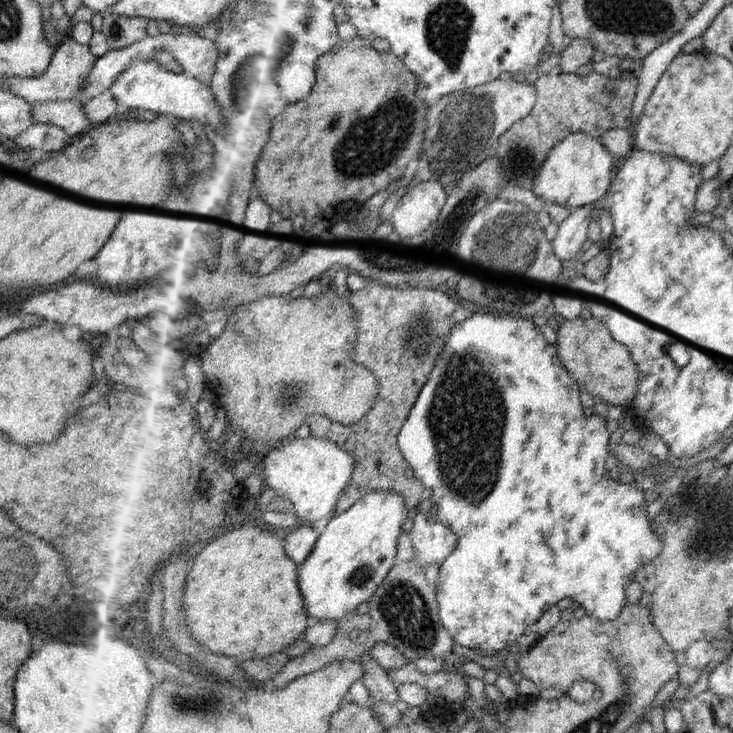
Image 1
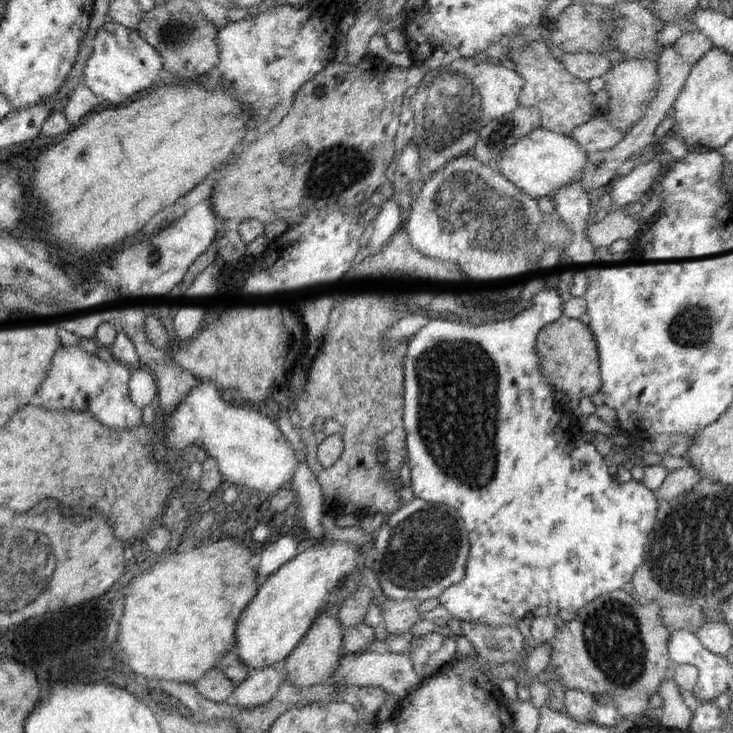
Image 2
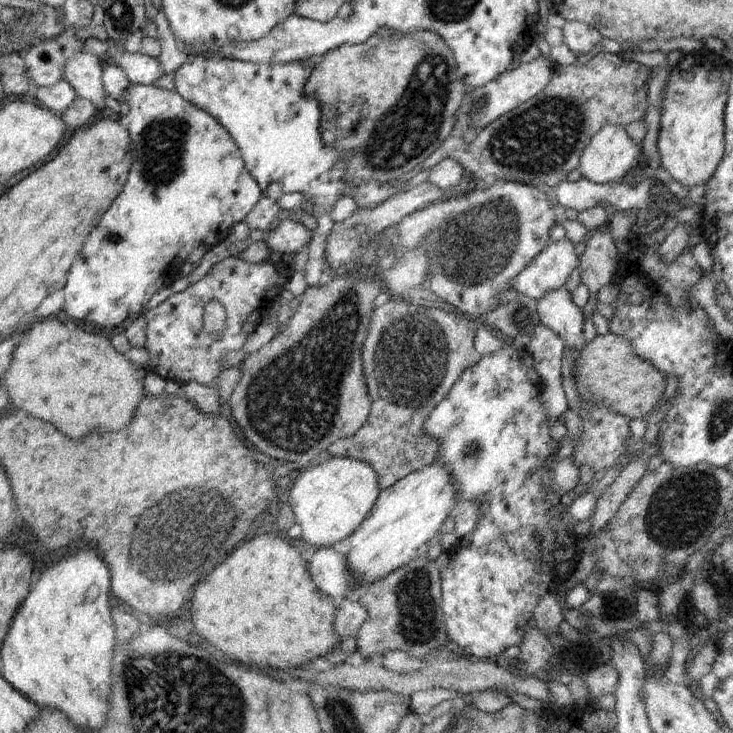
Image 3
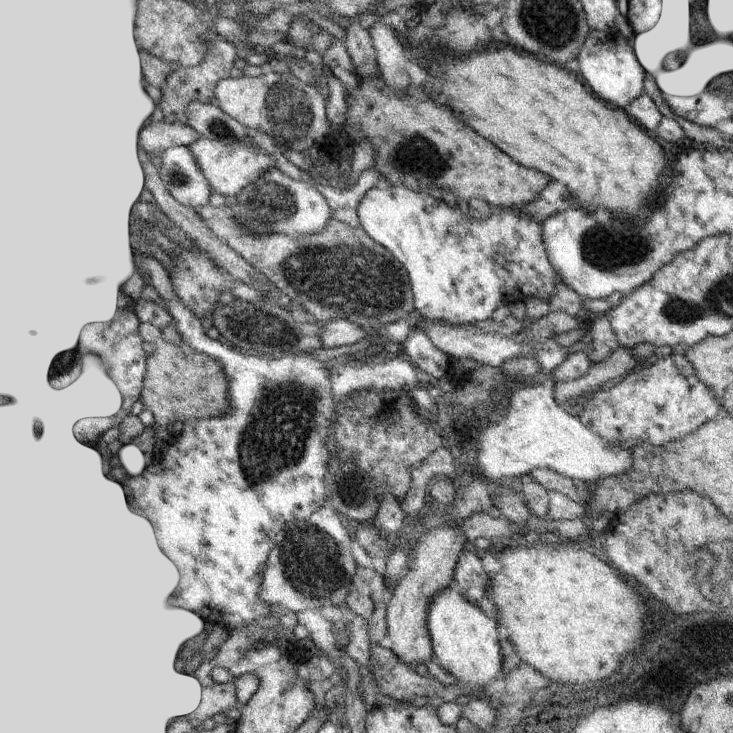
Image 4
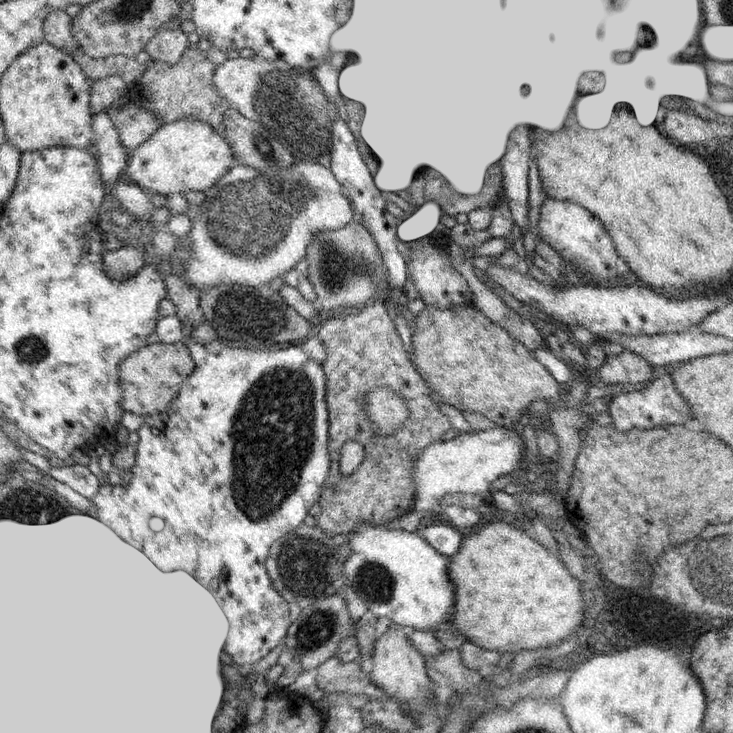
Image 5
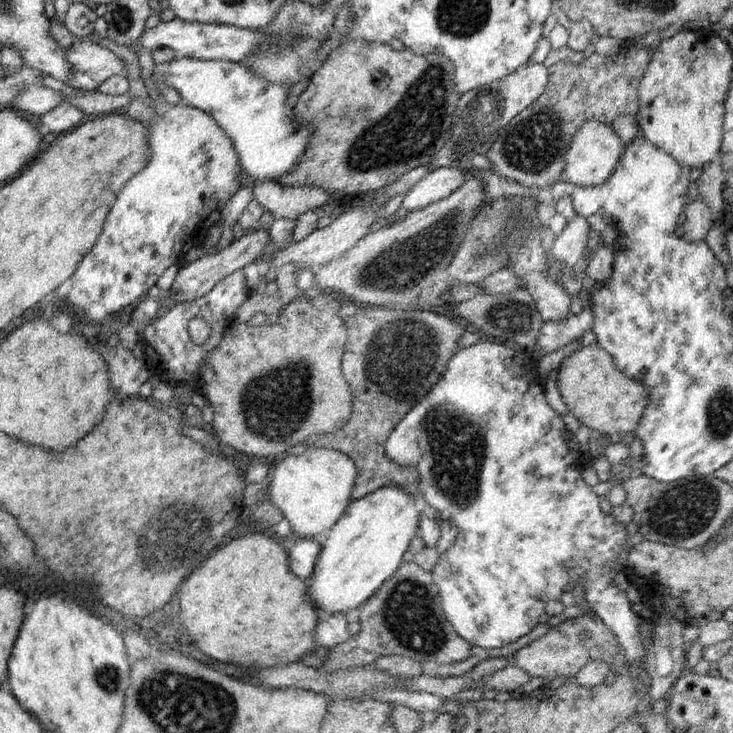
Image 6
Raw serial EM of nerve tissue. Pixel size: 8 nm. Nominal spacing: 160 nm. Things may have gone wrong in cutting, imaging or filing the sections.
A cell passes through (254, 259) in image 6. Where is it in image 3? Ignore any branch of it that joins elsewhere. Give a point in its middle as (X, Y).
(288, 237)

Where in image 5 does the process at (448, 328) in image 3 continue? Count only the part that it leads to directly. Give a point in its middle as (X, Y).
(365, 351)

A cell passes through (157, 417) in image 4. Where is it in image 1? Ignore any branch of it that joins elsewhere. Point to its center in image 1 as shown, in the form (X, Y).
(601, 366)

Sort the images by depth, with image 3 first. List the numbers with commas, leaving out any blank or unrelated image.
3, 6, 1, 5, 2, 4

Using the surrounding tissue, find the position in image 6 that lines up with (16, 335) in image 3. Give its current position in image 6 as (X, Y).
(11, 336)

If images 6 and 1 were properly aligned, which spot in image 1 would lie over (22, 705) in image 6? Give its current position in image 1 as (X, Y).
(23, 717)

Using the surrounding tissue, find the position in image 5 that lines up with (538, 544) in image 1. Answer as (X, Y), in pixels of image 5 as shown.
(199, 558)

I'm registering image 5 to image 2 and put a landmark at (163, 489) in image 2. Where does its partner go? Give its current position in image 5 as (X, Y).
(584, 494)

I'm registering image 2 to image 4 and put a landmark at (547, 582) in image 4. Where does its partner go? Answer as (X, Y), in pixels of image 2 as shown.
(180, 580)

